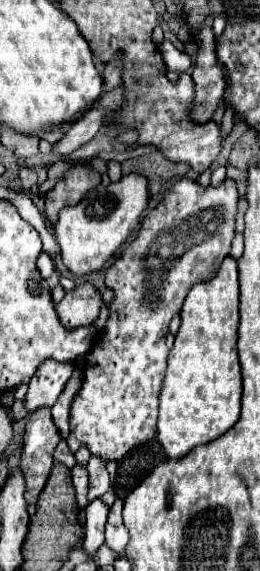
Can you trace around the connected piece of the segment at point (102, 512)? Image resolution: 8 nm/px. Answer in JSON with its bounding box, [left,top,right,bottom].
[83,499,109,555]

